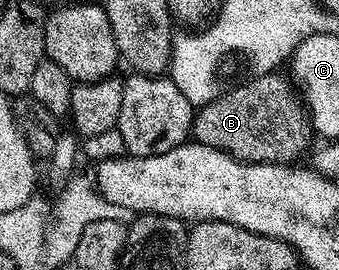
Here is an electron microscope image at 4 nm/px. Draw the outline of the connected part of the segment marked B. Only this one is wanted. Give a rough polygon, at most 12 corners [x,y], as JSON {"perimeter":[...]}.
{"perimeter":[[278,72],[195,111],[193,139],[241,162],[286,164],[312,139]]}

